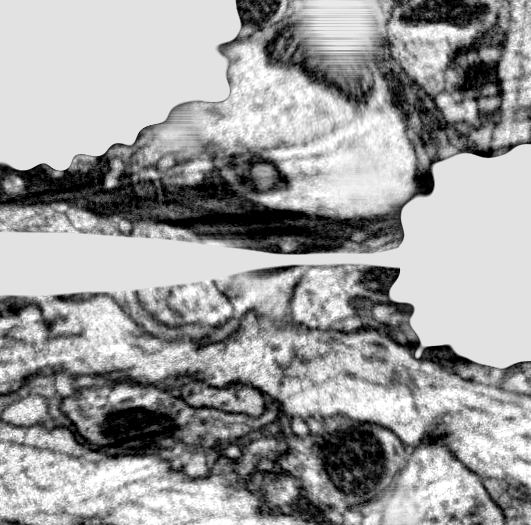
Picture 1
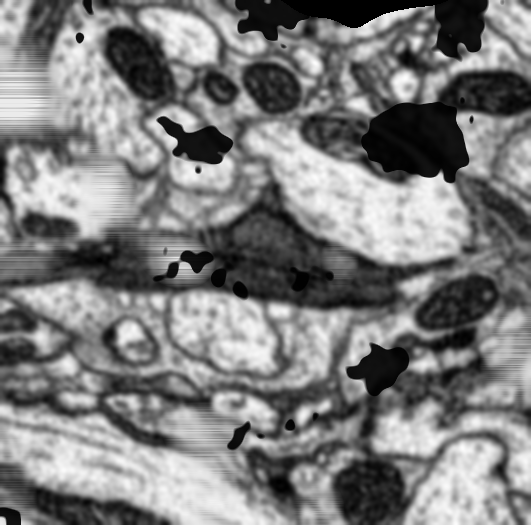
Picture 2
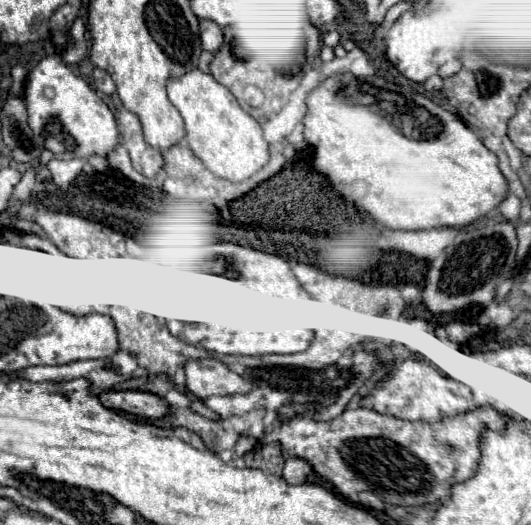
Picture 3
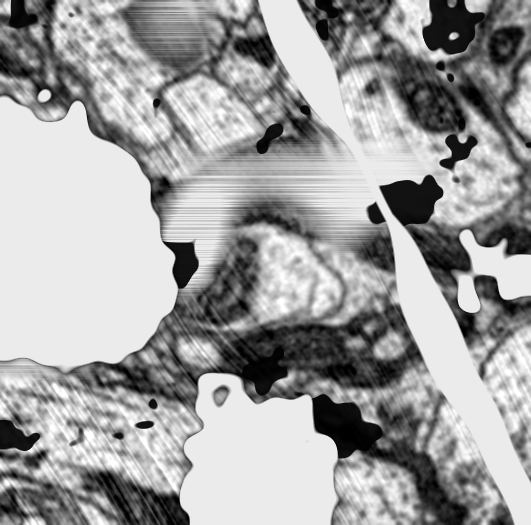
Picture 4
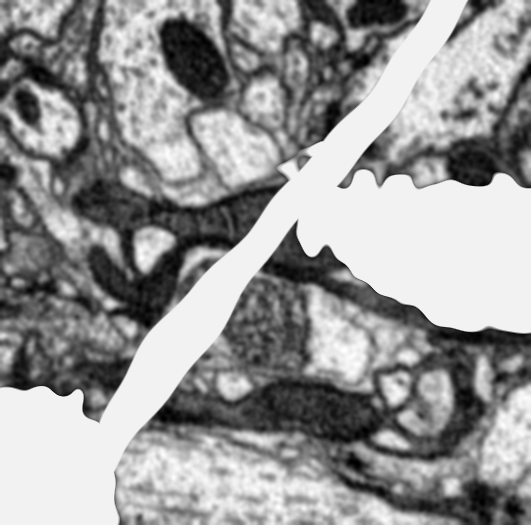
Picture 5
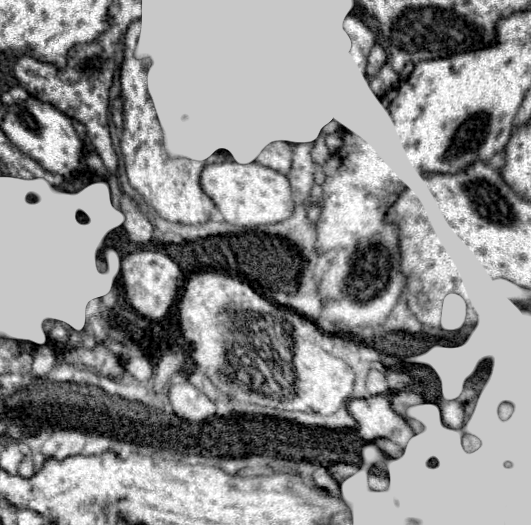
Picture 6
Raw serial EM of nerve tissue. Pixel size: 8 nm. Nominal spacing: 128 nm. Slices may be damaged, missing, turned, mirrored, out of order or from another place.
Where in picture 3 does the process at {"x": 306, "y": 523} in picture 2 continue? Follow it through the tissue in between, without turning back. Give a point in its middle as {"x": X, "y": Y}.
{"x": 295, "y": 470}

